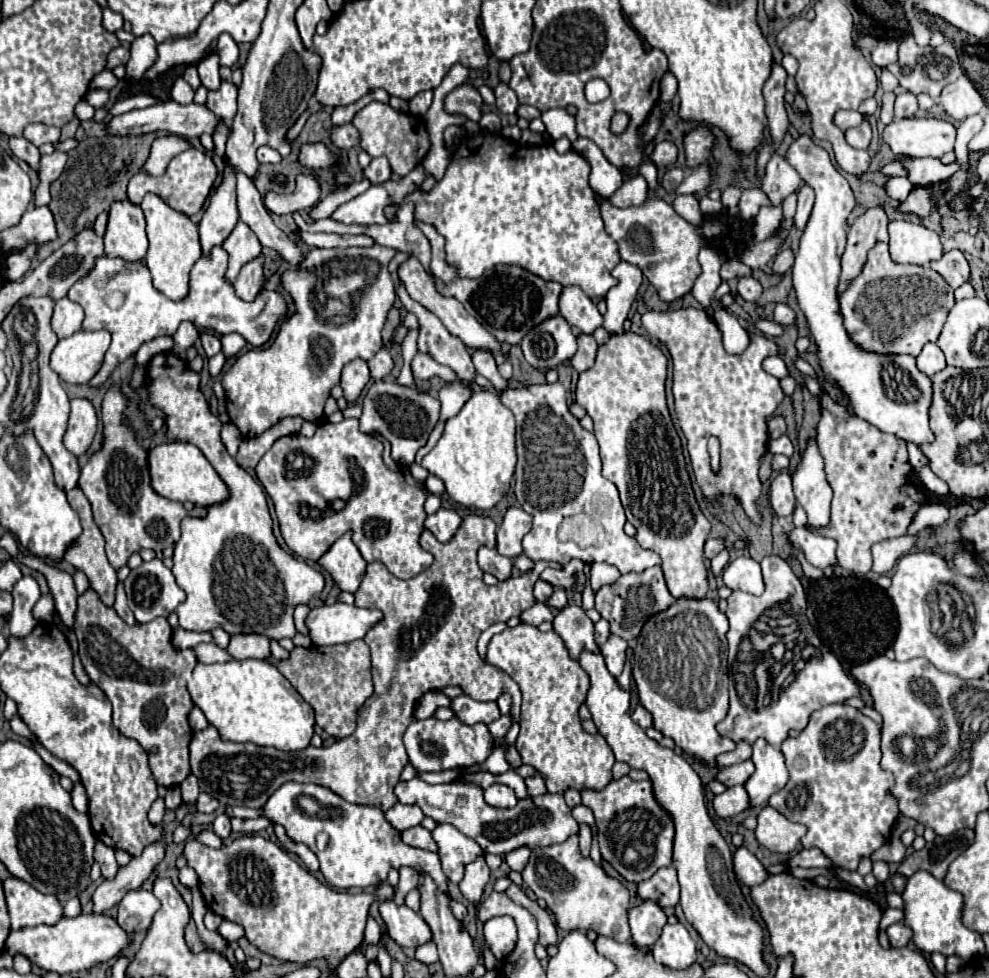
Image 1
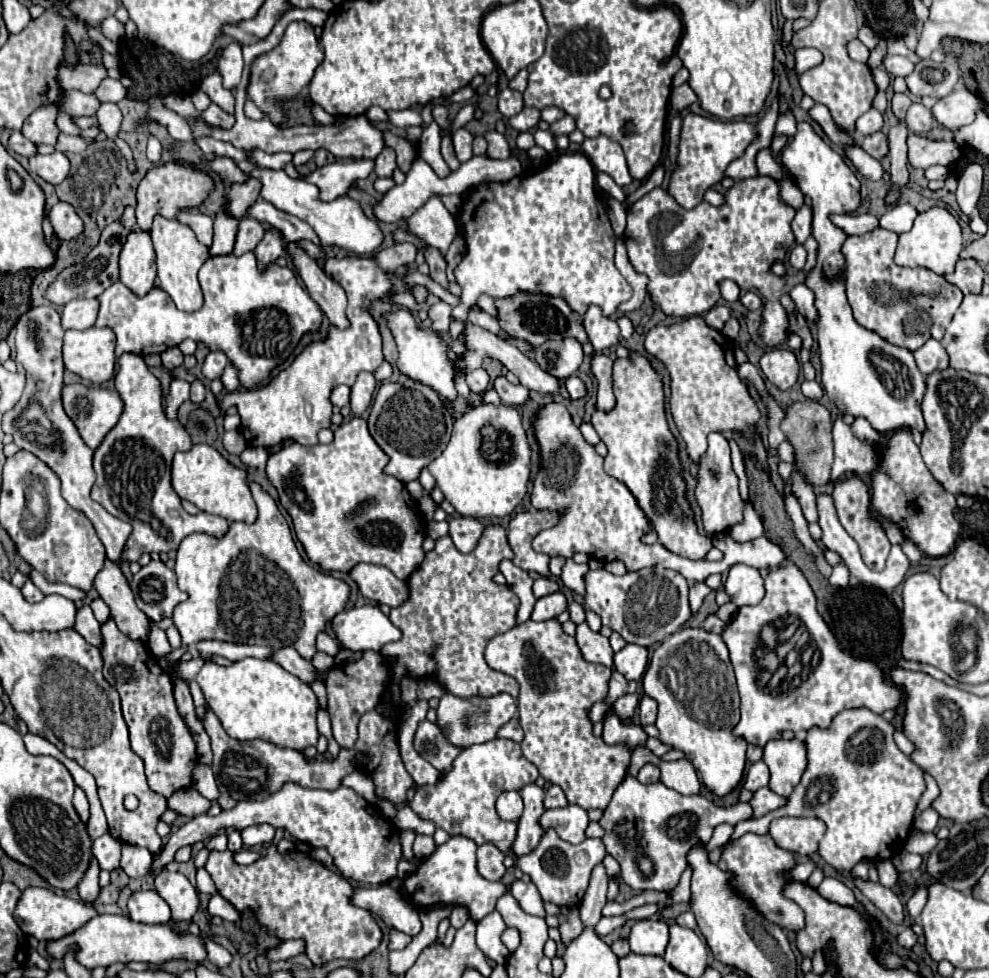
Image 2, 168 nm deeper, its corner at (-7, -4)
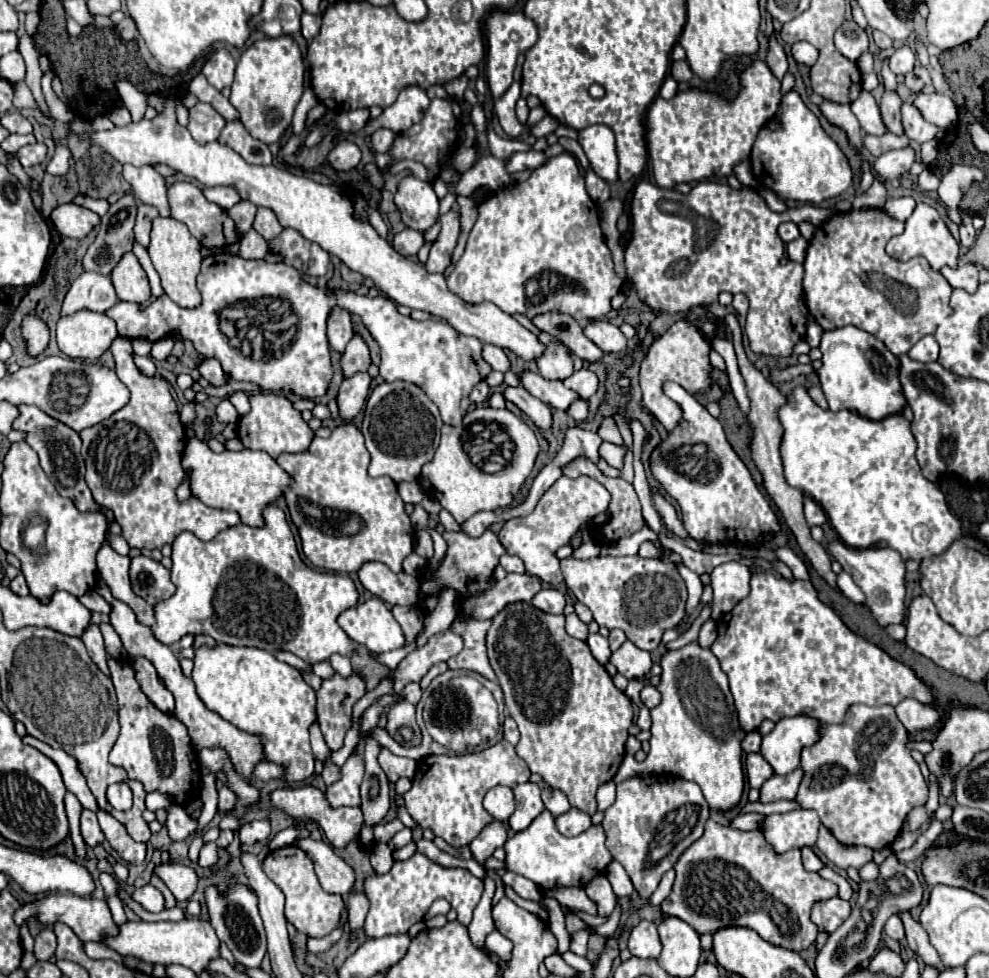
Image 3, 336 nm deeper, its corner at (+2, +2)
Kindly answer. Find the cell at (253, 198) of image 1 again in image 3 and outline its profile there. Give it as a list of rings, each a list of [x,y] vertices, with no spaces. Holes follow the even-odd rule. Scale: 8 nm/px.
[[[341,307],[331,309],[329,319],[327,319],[327,337],[335,351],[339,351],[339,353],[345,351],[347,343],[353,337],[353,325],[351,325],[349,313],[345,309],[341,309]]]

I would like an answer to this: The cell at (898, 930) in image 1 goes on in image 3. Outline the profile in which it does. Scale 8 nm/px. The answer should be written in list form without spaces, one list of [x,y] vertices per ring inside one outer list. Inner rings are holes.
[[[897,915],[889,917],[887,923],[885,923],[885,933],[891,937],[891,939],[897,939],[897,941],[903,941],[905,939],[905,929],[901,925],[901,919]]]

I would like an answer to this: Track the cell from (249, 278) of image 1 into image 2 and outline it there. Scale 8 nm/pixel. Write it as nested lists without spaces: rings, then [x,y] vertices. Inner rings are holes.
[[[274,227],[266,229],[266,235],[262,237],[262,241],[260,241],[258,247],[254,249],[254,253],[256,253],[256,257],[258,257],[258,261],[260,261],[262,267],[268,265],[268,263],[274,263],[280,255],[284,255],[286,249],[284,249],[280,231],[274,229]]]

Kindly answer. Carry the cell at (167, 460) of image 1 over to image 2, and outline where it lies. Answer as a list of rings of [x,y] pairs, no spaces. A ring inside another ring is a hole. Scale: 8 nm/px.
[[[200,443],[186,453],[176,453],[172,463],[172,487],[180,499],[194,503],[200,511],[220,515],[228,521],[254,523],[258,517],[256,503],[248,487],[248,471],[234,467],[226,457],[222,457],[212,445]]]

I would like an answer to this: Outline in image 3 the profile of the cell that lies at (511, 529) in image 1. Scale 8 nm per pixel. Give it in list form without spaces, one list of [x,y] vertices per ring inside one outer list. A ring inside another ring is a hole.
[[[559,477],[539,499],[537,507],[517,519],[509,519],[503,529],[499,531],[499,541],[507,549],[509,555],[519,557],[525,563],[525,571],[533,577],[539,577],[545,583],[557,585],[563,581],[561,569],[559,569],[559,559],[555,557],[555,551],[561,545],[567,545],[571,535],[591,517],[603,513],[609,505],[609,491],[593,481],[591,477]]]

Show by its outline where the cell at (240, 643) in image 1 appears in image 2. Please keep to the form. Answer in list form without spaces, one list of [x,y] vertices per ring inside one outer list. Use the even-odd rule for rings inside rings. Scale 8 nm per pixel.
[[[282,647],[282,649],[278,649],[278,651],[274,653],[274,661],[276,661],[278,665],[282,665],[288,673],[296,675],[298,679],[302,679],[302,681],[308,683],[308,685],[320,675],[320,671],[318,671],[310,661],[302,659],[302,657],[298,655],[298,651],[294,651],[294,647]]]

